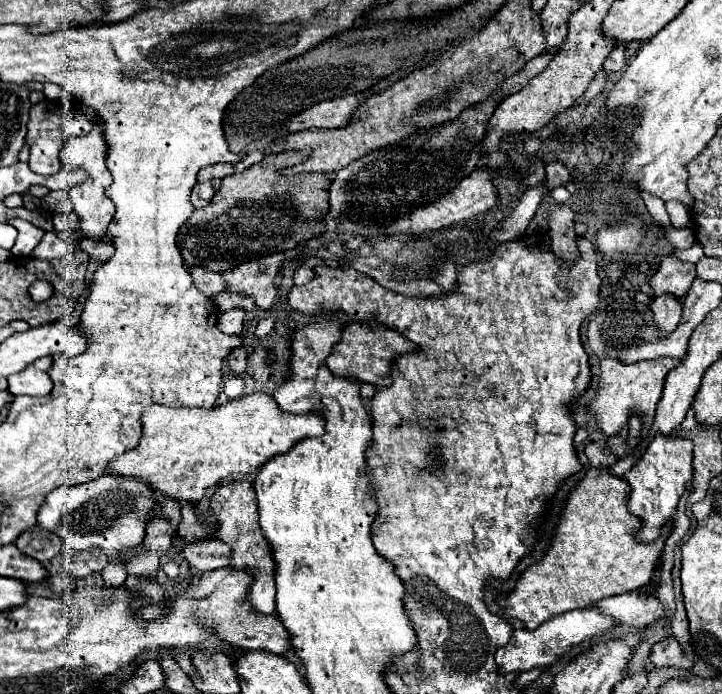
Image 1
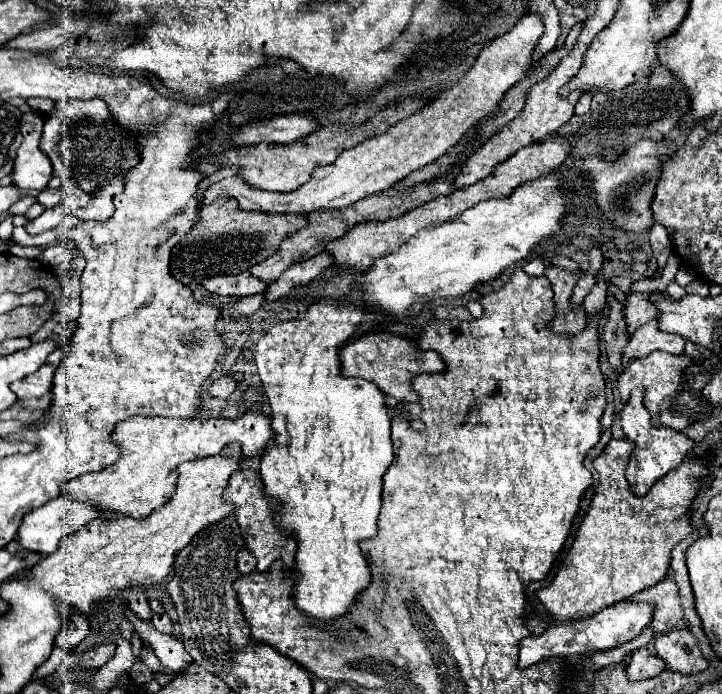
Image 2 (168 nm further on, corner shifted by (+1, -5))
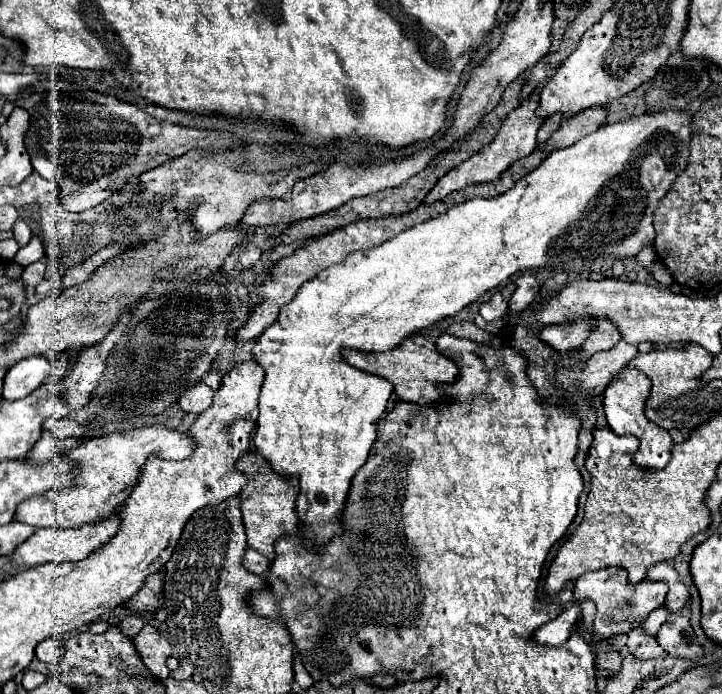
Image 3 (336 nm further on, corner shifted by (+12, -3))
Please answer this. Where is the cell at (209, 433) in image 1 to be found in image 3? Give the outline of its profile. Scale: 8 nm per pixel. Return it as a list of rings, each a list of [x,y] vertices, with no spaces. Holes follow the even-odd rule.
[[[152,424],[132,428],[128,432],[104,434],[82,442],[80,446],[66,452],[68,458],[82,464],[82,472],[72,488],[48,490],[40,496],[32,496],[16,508],[20,522],[38,528],[78,528],[84,524],[96,524],[114,514],[114,508],[124,502],[124,492],[137,484],[144,462],[156,454],[166,460],[184,460],[192,454],[194,442],[188,432],[172,430],[164,424]]]

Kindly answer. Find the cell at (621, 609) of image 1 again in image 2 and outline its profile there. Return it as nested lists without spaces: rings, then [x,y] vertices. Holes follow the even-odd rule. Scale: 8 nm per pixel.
[[[665,576],[655,586],[637,592],[631,600],[655,604],[655,616],[653,616],[653,622],[649,624],[649,628],[655,634],[665,634],[665,632],[677,628],[683,620],[683,606],[681,606],[681,598],[679,598],[679,588],[671,576]]]

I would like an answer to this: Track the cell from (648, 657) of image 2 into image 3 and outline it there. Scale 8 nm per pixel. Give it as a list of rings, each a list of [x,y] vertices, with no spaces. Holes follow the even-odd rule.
[[[642,628],[630,630],[628,632],[628,652],[636,658],[636,660],[654,660],[654,658],[664,658],[666,652],[658,646],[654,636],[644,634]]]

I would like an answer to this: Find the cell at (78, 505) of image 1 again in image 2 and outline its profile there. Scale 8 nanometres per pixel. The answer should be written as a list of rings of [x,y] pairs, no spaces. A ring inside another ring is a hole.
[[[59,496],[51,502],[47,502],[45,506],[31,510],[27,516],[23,516],[15,540],[19,542],[21,548],[41,552],[41,554],[51,554],[51,552],[55,552],[55,548],[59,548],[59,544],[65,536],[79,532],[85,524],[89,524],[97,516],[101,516],[101,514],[95,512],[95,508],[91,508],[91,504],[71,504],[69,500],[63,500],[63,496]]]

